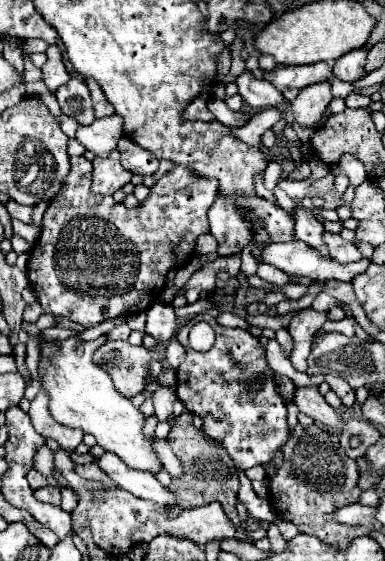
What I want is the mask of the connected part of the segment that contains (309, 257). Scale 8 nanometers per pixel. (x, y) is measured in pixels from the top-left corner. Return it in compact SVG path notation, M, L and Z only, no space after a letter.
M302 240L284 244L270 244L262 250L262 262L280 268L290 276L306 276L310 280L340 280L350 282L362 274L368 266L368 258L360 258L352 264L336 264L330 256L322 256Z

